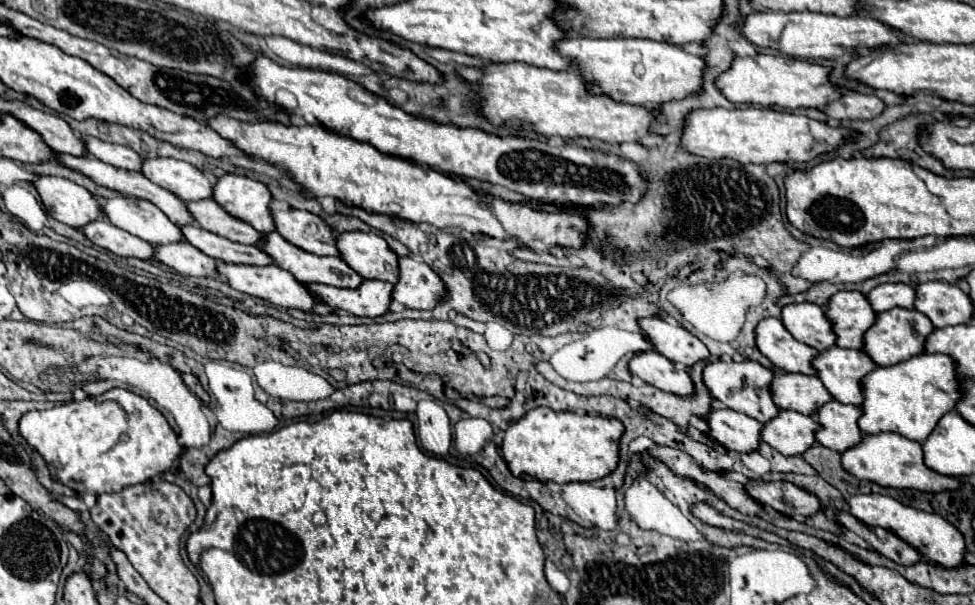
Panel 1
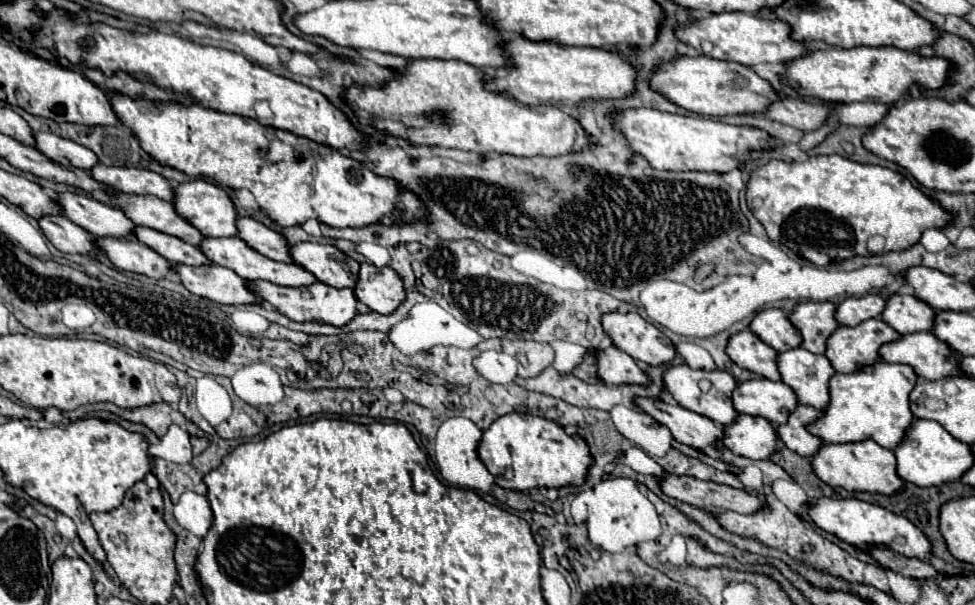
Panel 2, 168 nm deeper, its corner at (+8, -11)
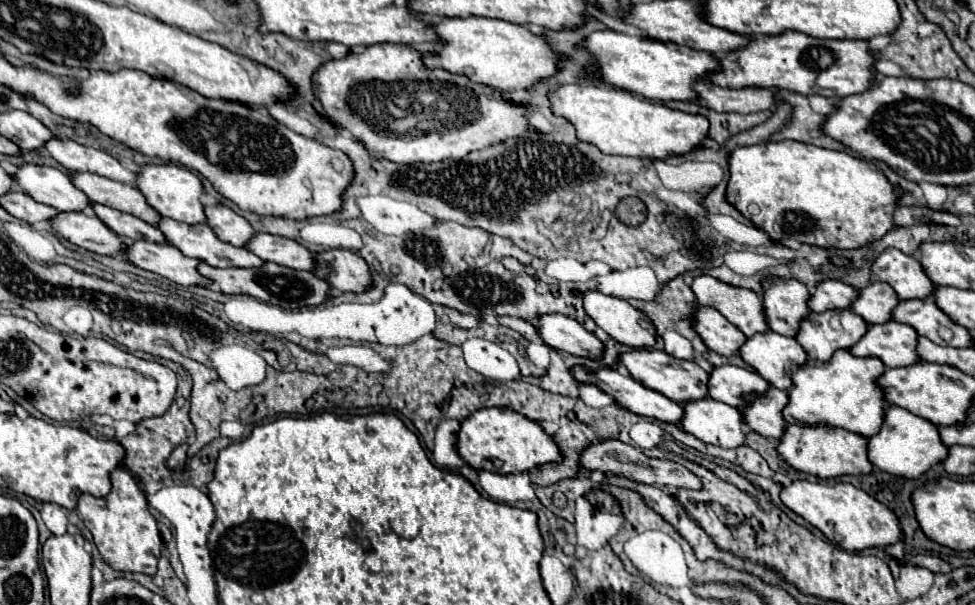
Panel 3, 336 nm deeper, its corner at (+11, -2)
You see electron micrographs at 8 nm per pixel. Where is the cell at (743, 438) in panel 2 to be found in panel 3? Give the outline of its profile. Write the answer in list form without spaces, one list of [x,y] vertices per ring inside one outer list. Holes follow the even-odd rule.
[[[704,397],[692,403],[682,403],[682,409],[684,415],[680,419],[680,429],[700,441],[726,449],[744,443],[744,421],[736,407]]]

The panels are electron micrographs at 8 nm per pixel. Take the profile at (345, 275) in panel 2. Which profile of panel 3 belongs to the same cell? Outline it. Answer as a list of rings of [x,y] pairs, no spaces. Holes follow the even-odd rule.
[[[254,233],[252,239],[244,245],[244,249],[260,257],[262,261],[272,261],[282,267],[312,271],[312,253],[292,239],[284,239],[270,233]]]

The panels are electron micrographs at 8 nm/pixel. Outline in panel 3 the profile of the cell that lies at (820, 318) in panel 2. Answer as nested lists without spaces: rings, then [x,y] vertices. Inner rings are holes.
[[[764,277],[760,281],[762,285],[762,299],[764,299],[764,315],[768,319],[768,327],[774,333],[786,335],[786,337],[794,337],[796,331],[800,329],[800,321],[804,319],[804,315],[810,313],[806,301],[808,301],[808,289],[804,283],[796,281],[796,279],[780,279],[780,277]]]

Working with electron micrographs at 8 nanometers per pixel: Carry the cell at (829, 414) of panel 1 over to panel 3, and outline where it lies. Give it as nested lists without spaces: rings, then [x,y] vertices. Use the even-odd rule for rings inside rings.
[[[770,387],[764,395],[758,395],[738,411],[742,413],[742,419],[748,425],[748,429],[756,431],[762,437],[780,439],[786,427],[782,417],[782,409],[786,403],[788,403],[788,393]]]

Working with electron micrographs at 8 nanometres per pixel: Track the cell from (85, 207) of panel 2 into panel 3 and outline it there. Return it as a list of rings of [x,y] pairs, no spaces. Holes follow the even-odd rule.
[[[22,163],[12,175],[16,185],[34,201],[50,205],[58,211],[84,211],[90,207],[88,197],[76,189],[68,175],[54,167]]]

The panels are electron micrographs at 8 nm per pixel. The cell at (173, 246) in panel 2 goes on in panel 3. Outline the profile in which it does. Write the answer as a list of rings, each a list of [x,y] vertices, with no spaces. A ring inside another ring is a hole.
[[[92,203],[90,205],[92,211],[96,213],[96,217],[108,227],[112,229],[116,235],[124,237],[124,239],[144,239],[144,241],[152,241],[152,243],[166,243],[164,235],[154,227],[144,223],[142,219],[122,213],[118,209],[112,209],[108,205],[100,205],[100,203]]]

